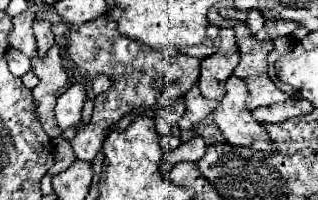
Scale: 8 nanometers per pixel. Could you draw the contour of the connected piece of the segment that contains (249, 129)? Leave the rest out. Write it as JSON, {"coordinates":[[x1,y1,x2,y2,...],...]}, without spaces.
{"coordinates":[[237,76,227,78,227,92,213,110,213,122,223,132,229,144,249,146,255,150,275,150,267,132,259,122,253,120,251,112,245,106,247,88,245,82]]}

